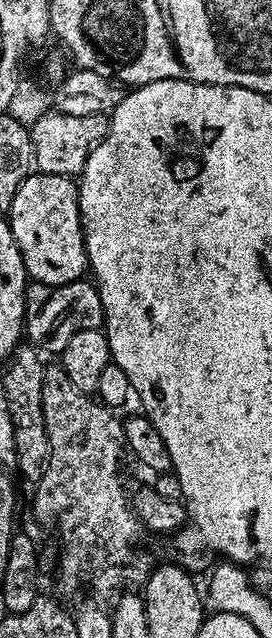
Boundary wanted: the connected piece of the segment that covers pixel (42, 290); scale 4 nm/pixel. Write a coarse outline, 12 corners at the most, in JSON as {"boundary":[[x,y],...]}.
{"boundary":[[89,280],[27,284],[25,336],[61,354],[106,312]]}

